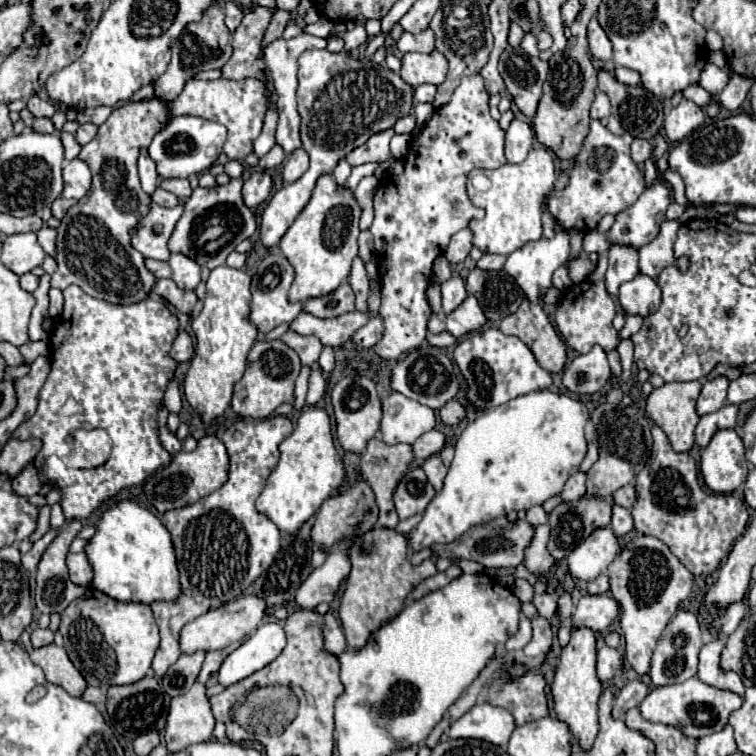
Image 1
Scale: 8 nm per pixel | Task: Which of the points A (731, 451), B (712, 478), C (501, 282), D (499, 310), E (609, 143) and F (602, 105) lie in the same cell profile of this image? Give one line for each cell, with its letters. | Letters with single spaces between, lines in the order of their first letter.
A B
C D
E
F

